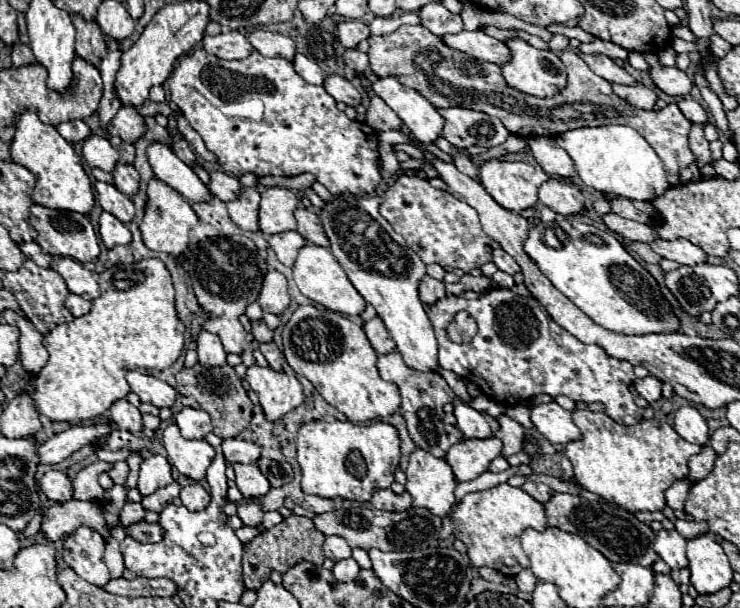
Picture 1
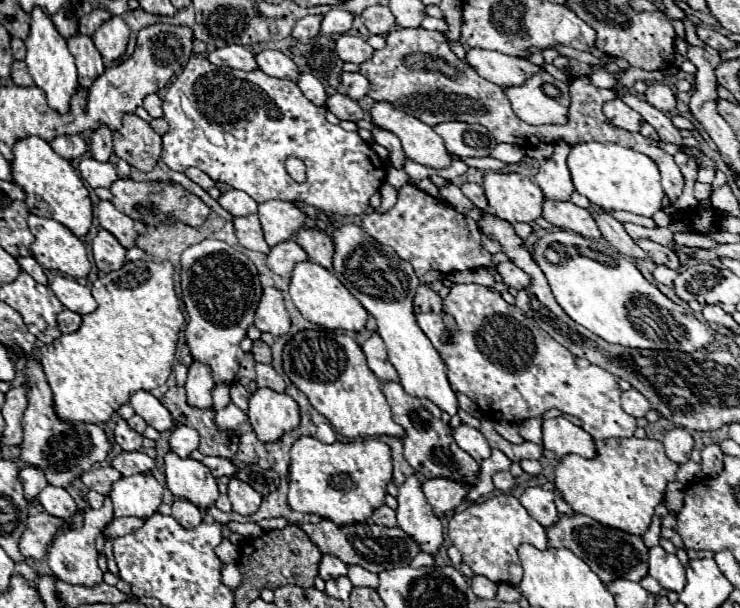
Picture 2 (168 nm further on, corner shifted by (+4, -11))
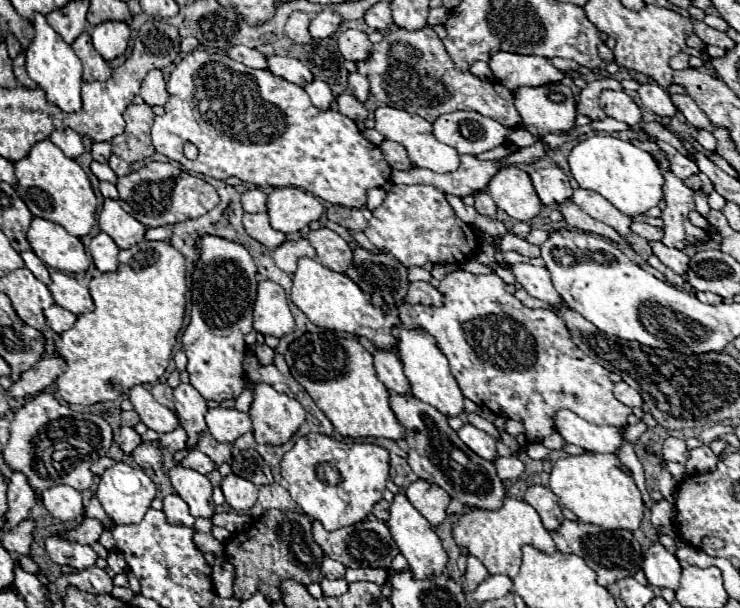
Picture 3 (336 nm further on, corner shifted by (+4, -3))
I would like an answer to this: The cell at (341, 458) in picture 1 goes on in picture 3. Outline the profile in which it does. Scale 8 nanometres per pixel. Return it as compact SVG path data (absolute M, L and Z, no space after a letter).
M310 433L296 439L294 447L282 457L280 467L282 467L282 477L288 481L288 491L292 499L302 507L302 511L318 519L328 531L336 531L340 527L364 521L372 513L372 507L382 499L382 491L386 489L388 461L390 461L388 451L374 443L338 441L322 433Z

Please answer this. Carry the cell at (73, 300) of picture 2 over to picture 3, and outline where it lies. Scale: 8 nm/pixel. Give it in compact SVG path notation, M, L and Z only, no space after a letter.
M56 271L50 277L52 277L52 283L48 289L50 289L56 305L72 311L74 315L92 311L94 301L90 297L90 291L84 285L80 285L74 277L70 277L62 271Z

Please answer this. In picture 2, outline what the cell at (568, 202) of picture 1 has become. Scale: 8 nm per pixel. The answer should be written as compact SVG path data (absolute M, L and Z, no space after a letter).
M546 201L542 217L560 229L570 229L580 233L582 237L590 237L590 239L602 237L590 211L570 201Z

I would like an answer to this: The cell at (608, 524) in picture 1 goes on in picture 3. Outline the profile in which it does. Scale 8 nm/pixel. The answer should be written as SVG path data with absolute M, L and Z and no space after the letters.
M564 519L560 523L560 527L556 531L552 531L552 539L554 539L558 551L568 551L568 553L580 555L588 563L588 567L594 569L594 573L598 575L598 583L604 587L622 577L632 577L640 569L640 563L642 563L640 543L636 541L636 537L630 531L624 531L624 529L608 531L608 529L602 529L600 525Z

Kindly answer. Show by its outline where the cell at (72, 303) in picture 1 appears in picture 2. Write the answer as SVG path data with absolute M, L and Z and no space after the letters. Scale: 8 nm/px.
M64 309L64 311L58 315L58 329L60 329L62 333L74 333L74 331L78 331L80 321L82 321L82 317L80 317L78 313Z

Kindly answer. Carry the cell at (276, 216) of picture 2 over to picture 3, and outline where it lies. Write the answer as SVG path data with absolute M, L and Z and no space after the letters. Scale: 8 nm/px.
M276 187L268 193L268 217L276 231L286 235L302 231L310 221L320 219L324 207L320 199L296 187Z

